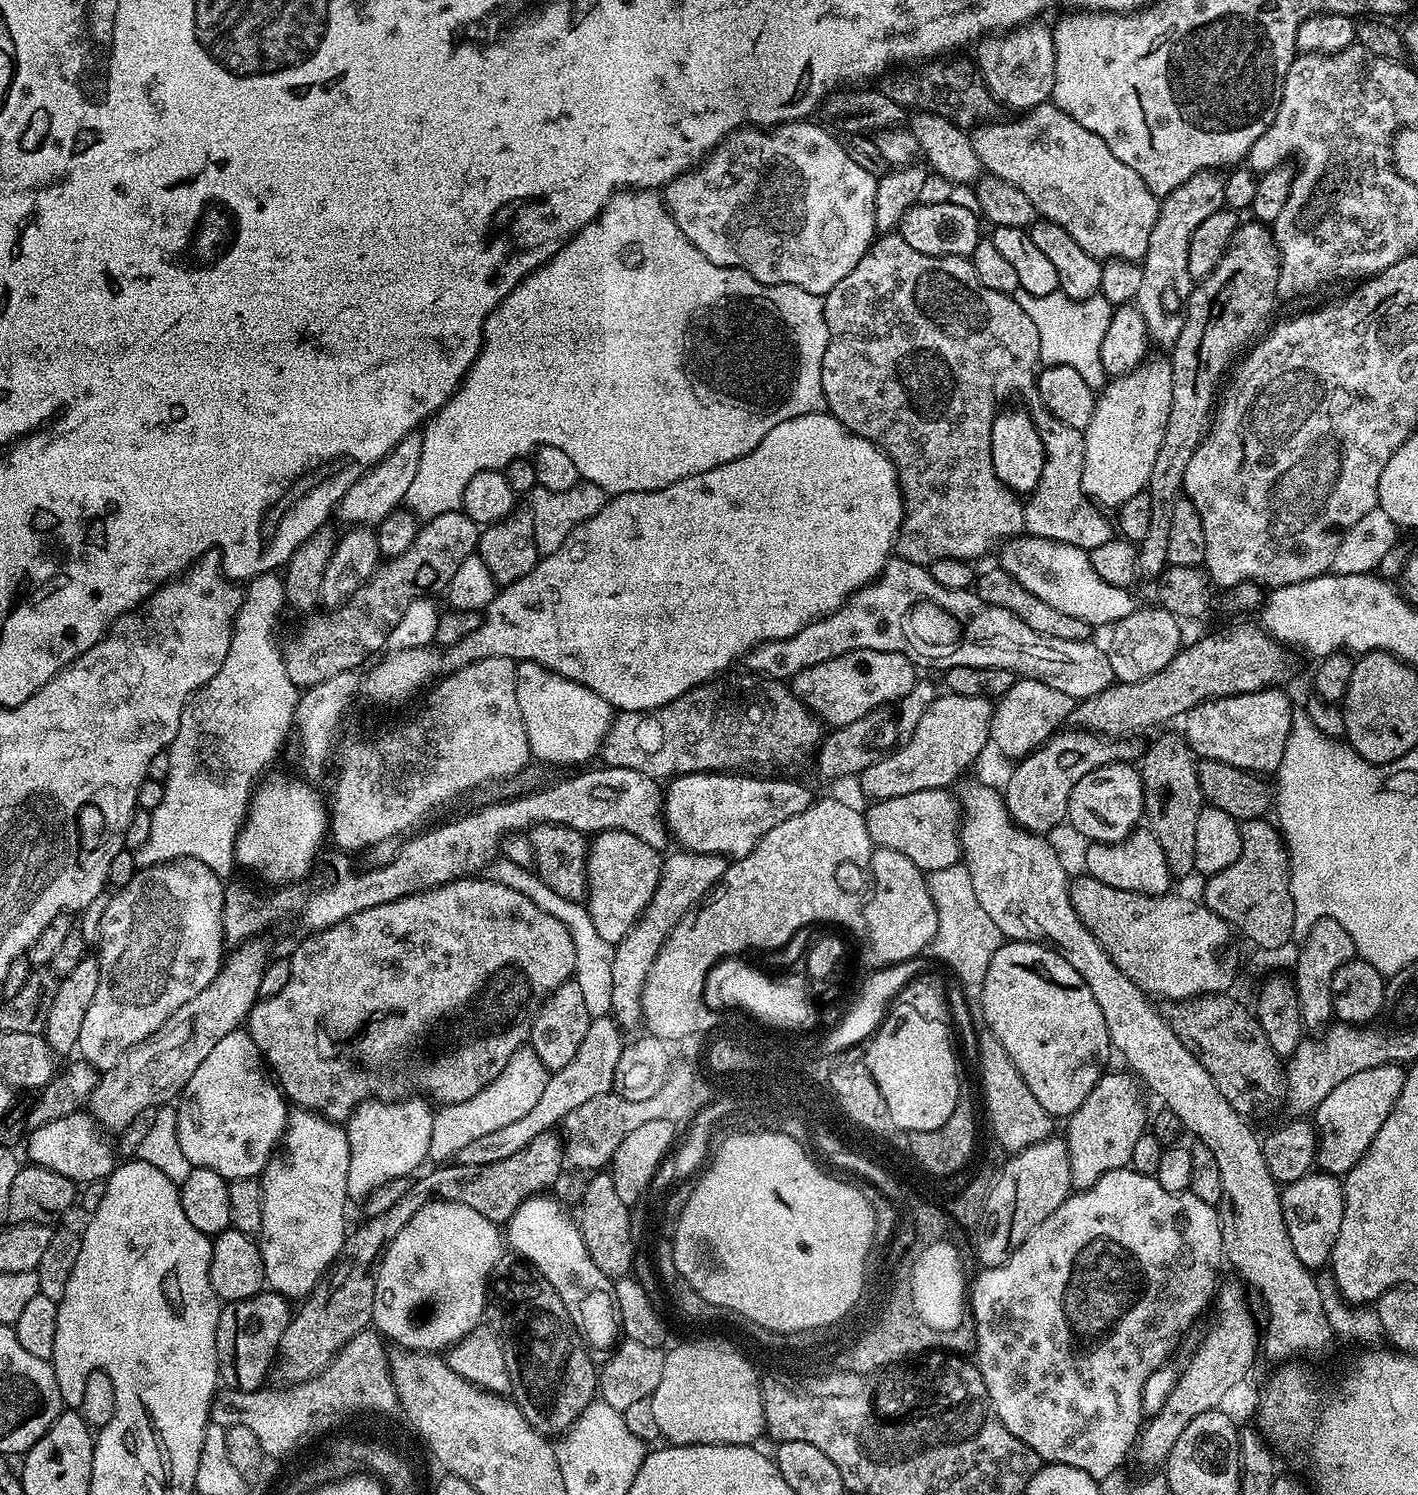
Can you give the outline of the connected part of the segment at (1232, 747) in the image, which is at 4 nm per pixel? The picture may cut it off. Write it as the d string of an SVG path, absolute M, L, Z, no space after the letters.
M1273 686L1259 692L1220 694L1217 697L1217 700L1208 700L1205 704L1193 703L1183 717L1182 735L1195 755L1255 774L1275 773L1286 750L1294 715L1284 690Z

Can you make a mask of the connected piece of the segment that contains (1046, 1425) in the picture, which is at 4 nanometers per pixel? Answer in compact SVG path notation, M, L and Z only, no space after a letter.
M1131 1167L1119 1168L1107 1172L1089 1188L1069 1195L1064 1204L1058 1206L1050 1218L1043 1220L1026 1238L1026 1242L1018 1246L1018 1250L1014 1250L1006 1263L980 1270L976 1281L972 1280L970 1284L970 1316L976 1331L974 1360L980 1369L980 1377L986 1382L990 1402L998 1418L1002 1418L1006 1430L1010 1430L1014 1438L1031 1448L1039 1459L1041 1456L1041 1461L1069 1464L1097 1478L1113 1475L1117 1471L1115 1468L1130 1456L1140 1435L1142 1421L1145 1419L1144 1387L1148 1379L1167 1362L1168 1355L1179 1346L1184 1331L1199 1318L1200 1311L1207 1304L1209 1307L1213 1303L1218 1288L1216 1267L1222 1264L1223 1255L1219 1211L1213 1205L1202 1202L1202 1198L1190 1190L1162 1190L1155 1176L1133 1172Z

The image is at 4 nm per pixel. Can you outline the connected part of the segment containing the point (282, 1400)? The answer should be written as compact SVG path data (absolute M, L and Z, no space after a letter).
M365 1330L354 1334L336 1356L316 1376L300 1383L289 1383L282 1388L261 1386L255 1392L243 1392L237 1388L221 1387L212 1397L211 1423L220 1424L224 1429L230 1426L246 1426L258 1437L265 1457L284 1456L292 1452L307 1436L312 1436L323 1424L332 1424L343 1416L356 1416L359 1412L397 1411L396 1387L392 1381L392 1371L388 1368L389 1349L379 1332Z

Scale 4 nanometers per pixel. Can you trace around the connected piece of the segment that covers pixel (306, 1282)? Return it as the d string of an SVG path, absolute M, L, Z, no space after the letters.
M292 1110L288 1114L288 1124L284 1127L284 1135L282 1143L279 1145L278 1151L273 1155L272 1159L260 1173L258 1179L262 1186L262 1226L259 1235L264 1236L264 1240L259 1241L260 1253L262 1254L262 1262L264 1263L264 1278L267 1287L271 1291L278 1293L280 1296L287 1298L292 1302L300 1302L311 1294L313 1288L332 1268L343 1248L344 1239L346 1237L346 1227L344 1228L344 1207L350 1204L348 1191L346 1190L346 1170L350 1170L350 1142L348 1141L347 1131L337 1121L327 1120L326 1117L320 1116L316 1112L307 1110Z

